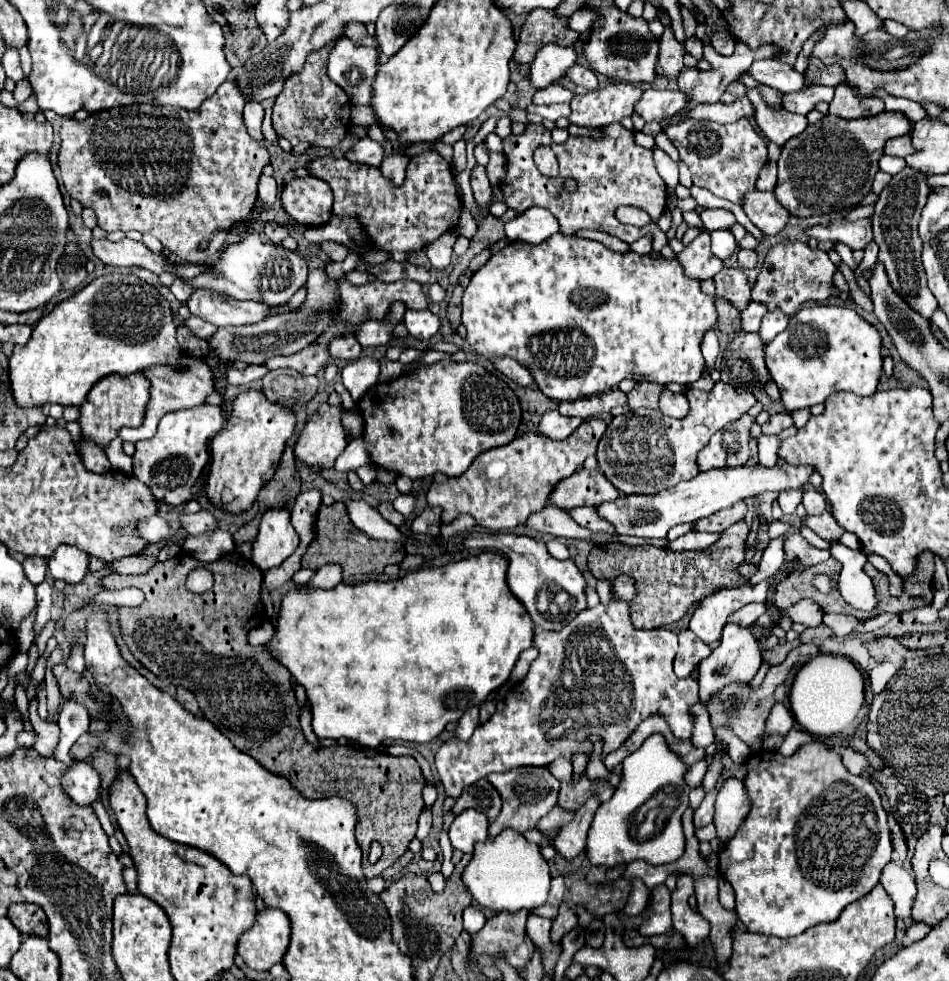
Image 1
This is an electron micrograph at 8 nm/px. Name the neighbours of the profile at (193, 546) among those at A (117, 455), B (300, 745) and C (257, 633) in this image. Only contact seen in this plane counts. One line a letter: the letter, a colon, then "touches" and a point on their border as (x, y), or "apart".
A: apart
B: touches (207, 561)
C: apart

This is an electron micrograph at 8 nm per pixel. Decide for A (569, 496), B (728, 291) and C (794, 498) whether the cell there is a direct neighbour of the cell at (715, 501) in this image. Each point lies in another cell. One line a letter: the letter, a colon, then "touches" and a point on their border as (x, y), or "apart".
A: touches (608, 500)
B: apart
C: touches (791, 488)

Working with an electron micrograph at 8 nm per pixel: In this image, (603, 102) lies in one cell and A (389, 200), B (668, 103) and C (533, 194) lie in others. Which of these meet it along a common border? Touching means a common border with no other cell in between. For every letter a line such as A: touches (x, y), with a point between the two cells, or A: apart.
A: apart
B: touches (638, 100)
C: touches (612, 123)

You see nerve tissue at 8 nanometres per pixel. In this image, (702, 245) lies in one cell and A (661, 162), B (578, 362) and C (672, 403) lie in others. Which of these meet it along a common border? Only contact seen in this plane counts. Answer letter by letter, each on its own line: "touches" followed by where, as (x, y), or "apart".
A: apart
B: touches (684, 273)
C: apart

